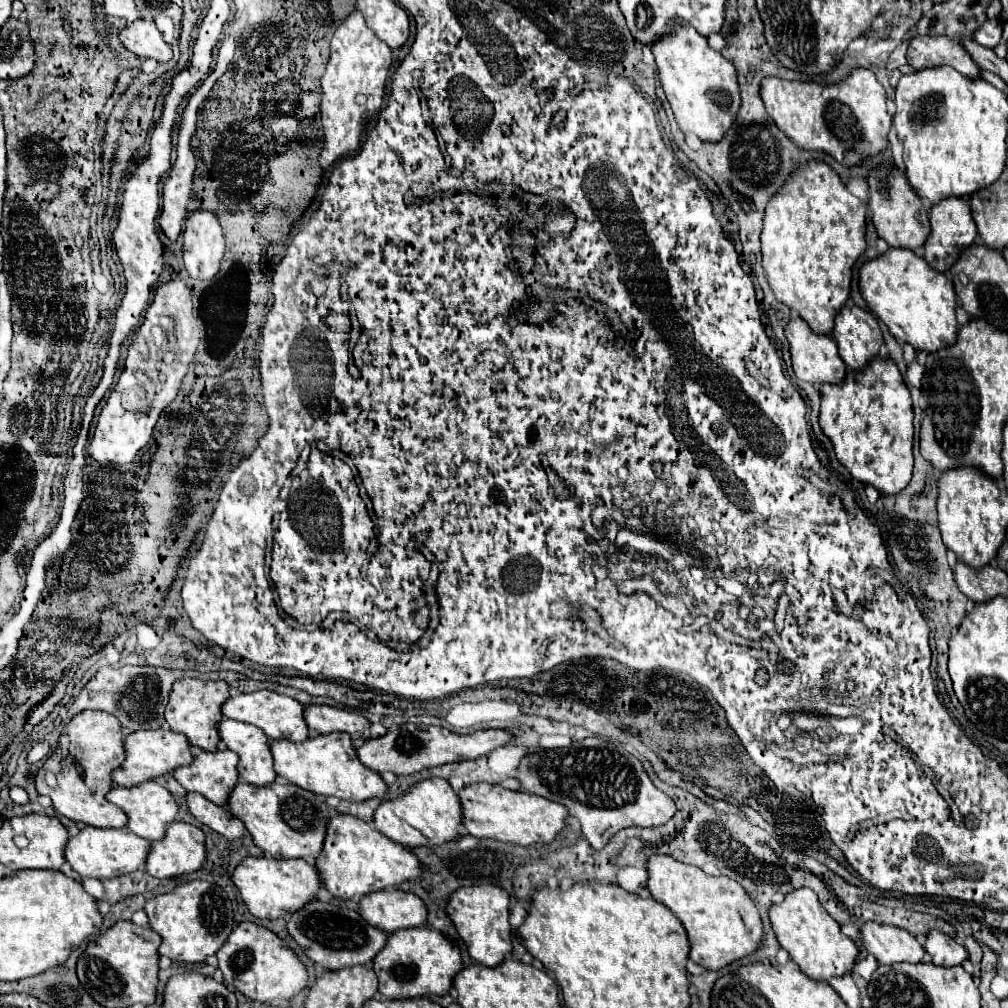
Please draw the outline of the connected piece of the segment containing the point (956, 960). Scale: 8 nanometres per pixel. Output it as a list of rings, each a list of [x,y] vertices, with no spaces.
[[[937,929],[927,933],[925,951],[931,955],[931,961],[941,967],[961,965],[969,957],[969,953],[963,945],[959,945],[953,937],[949,937],[947,933],[937,931]]]

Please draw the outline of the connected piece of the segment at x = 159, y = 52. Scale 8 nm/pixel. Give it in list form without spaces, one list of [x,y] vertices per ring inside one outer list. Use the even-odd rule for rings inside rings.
[[[135,19],[125,29],[119,31],[121,43],[135,55],[151,57],[155,61],[169,61],[173,57],[171,47],[163,41],[159,29],[153,21]]]

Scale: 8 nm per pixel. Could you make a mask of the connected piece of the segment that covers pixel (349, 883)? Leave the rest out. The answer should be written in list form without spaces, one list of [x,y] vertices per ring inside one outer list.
[[[341,813],[327,821],[323,853],[315,859],[315,867],[321,877],[321,887],[333,897],[359,899],[365,893],[381,891],[415,877],[415,873],[419,873],[419,859],[403,845],[387,839],[363,819]]]

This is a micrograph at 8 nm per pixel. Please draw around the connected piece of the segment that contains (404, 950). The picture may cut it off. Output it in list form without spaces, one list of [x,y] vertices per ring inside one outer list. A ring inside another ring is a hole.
[[[413,927],[399,929],[387,937],[387,945],[373,959],[373,971],[379,979],[379,993],[387,999],[411,999],[423,995],[447,995],[453,977],[461,971],[459,947],[447,941],[439,931]]]

